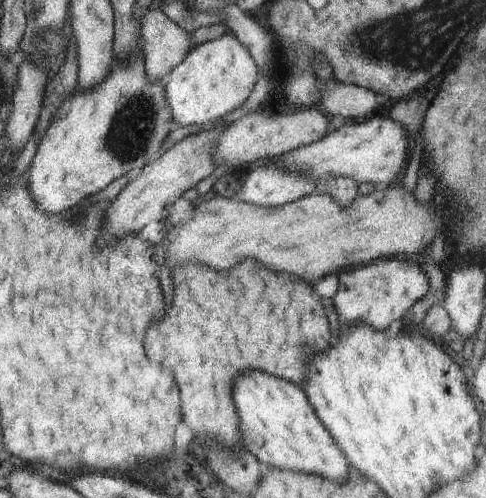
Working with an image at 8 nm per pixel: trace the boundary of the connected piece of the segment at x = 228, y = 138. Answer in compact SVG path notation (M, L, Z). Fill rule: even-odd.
M307 107L298 109L292 114L271 116L258 110L246 114L235 122L228 123L228 130L218 138L218 148L216 148L216 162L218 165L230 164L237 166L242 162L256 162L280 159L288 151L296 150L301 146L310 146L313 142L318 142L326 136L328 132L328 118L324 113Z

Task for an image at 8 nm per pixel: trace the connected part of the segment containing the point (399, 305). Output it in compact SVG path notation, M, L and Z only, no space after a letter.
M398 257L379 259L356 270L339 271L337 276L338 292L332 304L344 325L364 322L380 332L402 318L430 290L430 280L422 265Z

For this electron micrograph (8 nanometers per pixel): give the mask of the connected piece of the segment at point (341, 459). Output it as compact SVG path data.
M246 372L236 378L234 402L238 406L242 442L260 462L280 470L316 474L332 482L348 480L346 456L318 418L300 384L264 372Z

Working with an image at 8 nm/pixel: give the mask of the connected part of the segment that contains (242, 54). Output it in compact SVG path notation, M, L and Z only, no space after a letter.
M231 32L193 47L188 56L162 82L174 127L211 127L216 120L244 106L260 78L248 49Z

